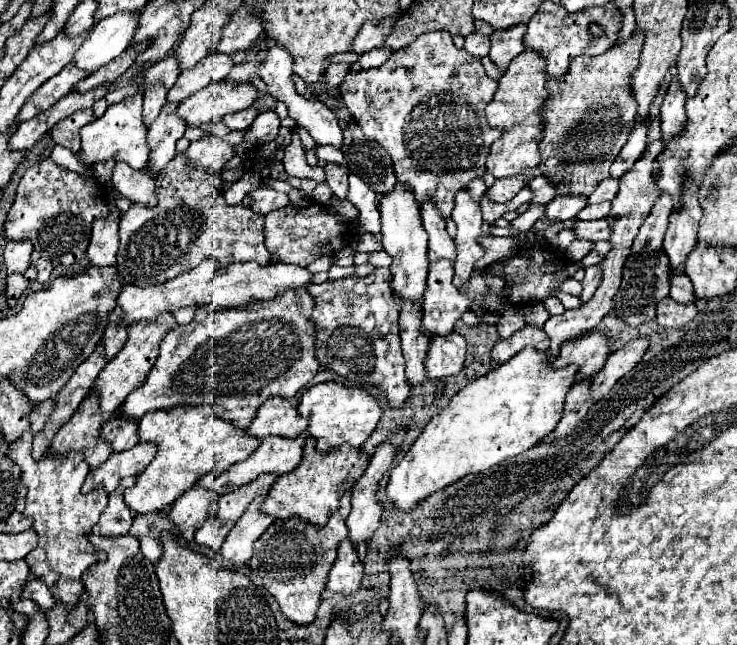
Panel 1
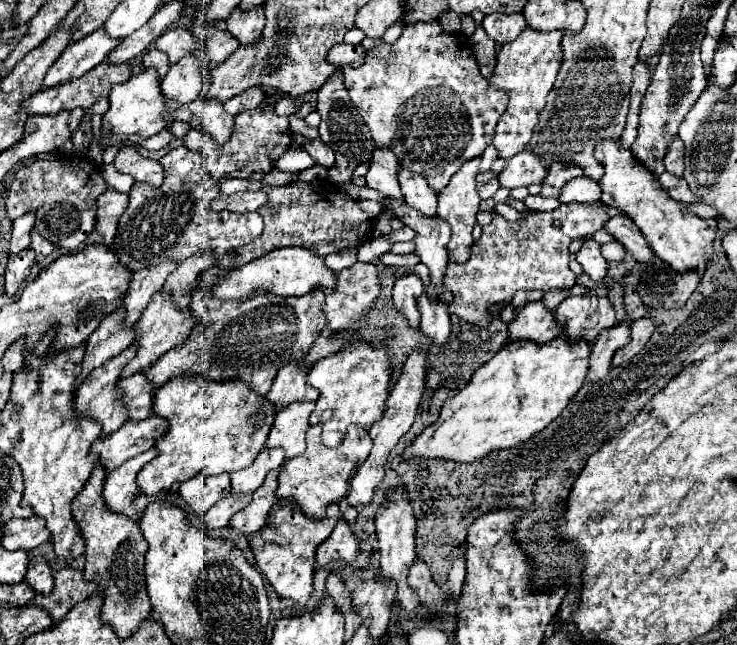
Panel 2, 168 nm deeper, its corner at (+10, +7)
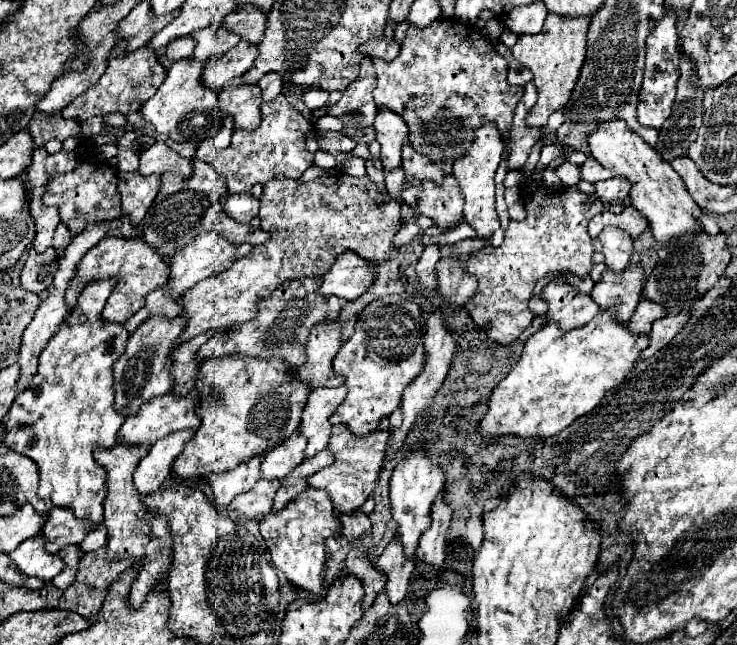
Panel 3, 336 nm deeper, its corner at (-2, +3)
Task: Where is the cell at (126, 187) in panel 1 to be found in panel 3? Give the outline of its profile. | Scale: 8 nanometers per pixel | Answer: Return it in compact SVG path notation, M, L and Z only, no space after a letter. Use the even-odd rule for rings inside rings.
M156 141L152 147L140 153L140 165L138 165L140 175L164 175L164 173L174 173L180 177L190 177L192 167L190 159L180 157L174 149L170 149L166 143Z

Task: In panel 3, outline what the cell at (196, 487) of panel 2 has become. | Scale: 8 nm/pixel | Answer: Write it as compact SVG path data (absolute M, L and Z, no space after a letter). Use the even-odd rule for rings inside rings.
M256 457L246 463L240 463L240 467L232 471L210 477L210 485L214 491L214 503L218 509L228 507L228 503L236 495L246 493L256 485L256 481L260 479L260 461L262 457Z

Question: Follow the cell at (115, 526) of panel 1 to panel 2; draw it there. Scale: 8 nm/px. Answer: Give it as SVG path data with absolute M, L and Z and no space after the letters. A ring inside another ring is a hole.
M156 447L148 449L146 453L140 453L132 459L128 459L126 463L122 463L122 467L118 467L116 471L112 471L106 477L106 485L104 485L104 501L106 505L116 511L116 513L124 513L126 507L132 503L134 493L138 491L138 483L136 483L136 475L138 471L156 457Z

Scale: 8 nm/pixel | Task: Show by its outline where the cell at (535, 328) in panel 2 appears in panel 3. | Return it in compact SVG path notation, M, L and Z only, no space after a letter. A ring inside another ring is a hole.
M562 277L548 283L540 297L546 301L546 323L556 323L560 329L576 329L594 319L594 315L600 313L600 307L590 299L590 295L576 293L570 283L566 283Z

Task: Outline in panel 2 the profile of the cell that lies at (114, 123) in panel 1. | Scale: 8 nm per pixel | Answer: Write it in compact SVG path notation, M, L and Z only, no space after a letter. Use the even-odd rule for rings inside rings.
M148 69L140 75L134 75L130 81L120 83L112 87L110 93L110 111L102 117L110 123L112 135L140 135L140 137L152 137L166 129L168 121L184 121L194 129L200 129L202 123L202 99L194 99L190 103L178 103L174 99L166 99L160 89L160 77L156 69Z

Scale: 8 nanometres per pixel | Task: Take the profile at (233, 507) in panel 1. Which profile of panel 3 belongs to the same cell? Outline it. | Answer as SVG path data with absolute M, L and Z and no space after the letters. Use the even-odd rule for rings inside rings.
M300 433L290 435L280 447L268 451L260 465L260 479L284 479L296 465L304 461L306 439Z

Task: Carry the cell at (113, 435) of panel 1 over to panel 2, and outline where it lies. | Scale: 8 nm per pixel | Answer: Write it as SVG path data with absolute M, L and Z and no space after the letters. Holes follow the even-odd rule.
M144 371L122 379L118 387L124 391L122 401L128 405L128 411L130 411L128 419L146 419L152 415L156 387L152 387Z

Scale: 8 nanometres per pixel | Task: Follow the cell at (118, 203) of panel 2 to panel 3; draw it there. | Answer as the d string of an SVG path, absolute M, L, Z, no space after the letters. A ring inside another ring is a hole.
M134 171L120 173L118 179L120 179L118 191L122 197L122 215L128 217L132 225L138 225L158 193L160 177L158 175L142 177L138 171Z

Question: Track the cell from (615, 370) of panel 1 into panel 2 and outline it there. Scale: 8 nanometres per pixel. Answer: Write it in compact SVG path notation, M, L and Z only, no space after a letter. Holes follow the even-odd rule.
M634 319L632 321L632 341L626 347L622 347L620 351L616 351L616 355L612 359L612 367L618 367L620 363L624 363L624 361L632 359L636 353L640 353L652 333L654 333L652 319Z

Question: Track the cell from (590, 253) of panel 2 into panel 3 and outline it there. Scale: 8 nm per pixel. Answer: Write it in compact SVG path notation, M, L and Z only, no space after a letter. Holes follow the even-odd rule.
M606 227L598 235L598 241L602 243L604 265L612 271L624 271L632 255L632 237L616 227Z

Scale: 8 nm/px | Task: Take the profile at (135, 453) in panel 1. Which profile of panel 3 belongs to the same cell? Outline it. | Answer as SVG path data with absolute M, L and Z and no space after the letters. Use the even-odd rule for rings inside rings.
M192 391L192 395L178 399L174 393L166 393L150 403L144 403L140 407L140 411L132 417L128 417L124 421L124 425L120 427L116 439L118 443L126 443L126 445L154 445L158 439L162 439L164 435L176 433L176 431L184 431L184 429L198 429L200 427L200 419L194 413L194 407L198 403L198 395L196 391Z

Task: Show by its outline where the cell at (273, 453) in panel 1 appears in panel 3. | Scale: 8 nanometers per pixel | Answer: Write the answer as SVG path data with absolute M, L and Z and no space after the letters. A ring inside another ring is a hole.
M340 385L336 389L324 387L320 391L310 393L308 403L304 407L304 413L302 413L300 427L298 427L298 433L308 439L306 457L312 457L318 451L328 447L330 429L332 429L328 419L336 411L336 407L342 403L344 397L346 397L344 385Z

